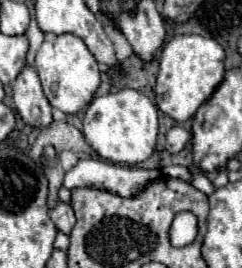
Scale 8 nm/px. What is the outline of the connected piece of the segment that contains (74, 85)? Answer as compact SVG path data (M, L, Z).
M70 33L44 41L36 53L34 67L38 71L44 95L48 97L50 105L60 109L66 115L80 113L82 109L86 109L100 85L100 71L94 55L90 53L90 49L80 37Z

